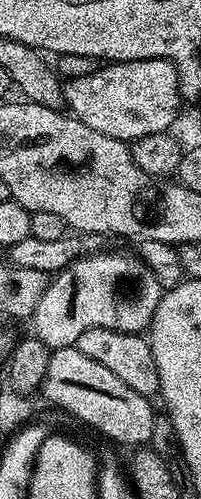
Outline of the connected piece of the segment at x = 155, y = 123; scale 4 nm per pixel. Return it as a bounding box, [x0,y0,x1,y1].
[63,58,183,144]

